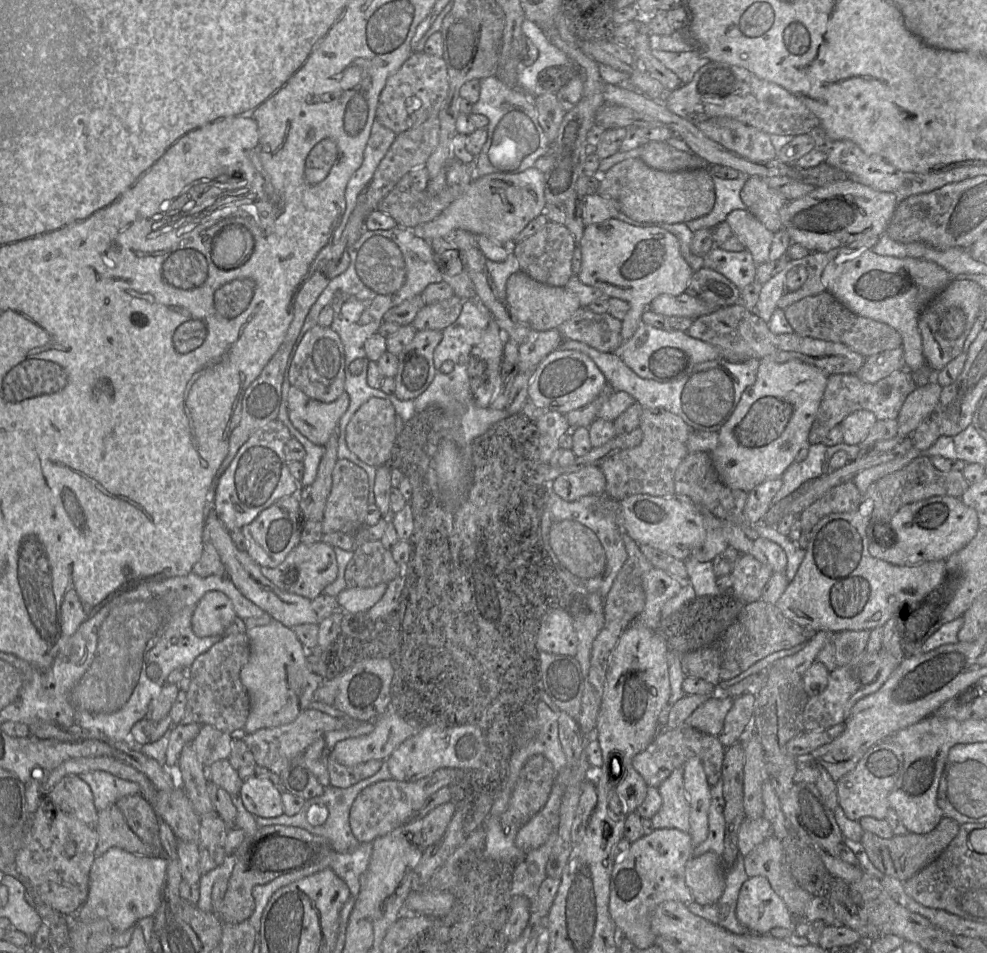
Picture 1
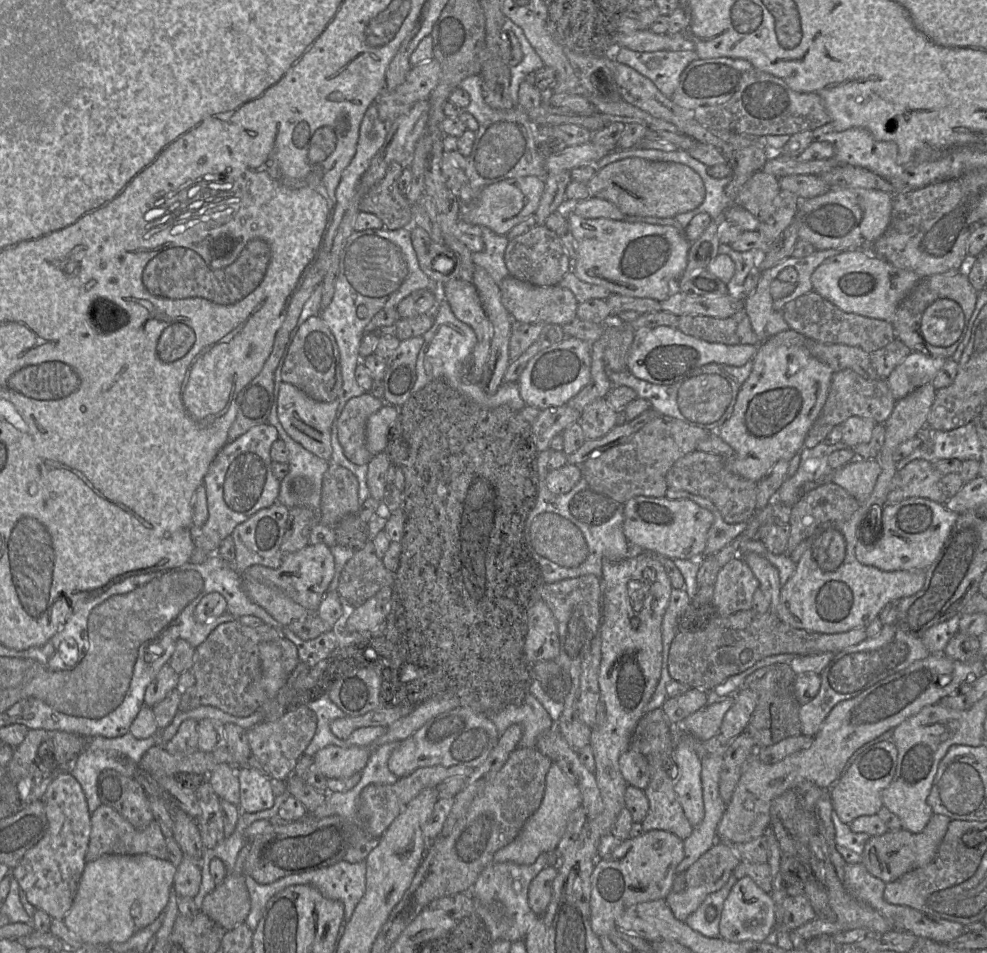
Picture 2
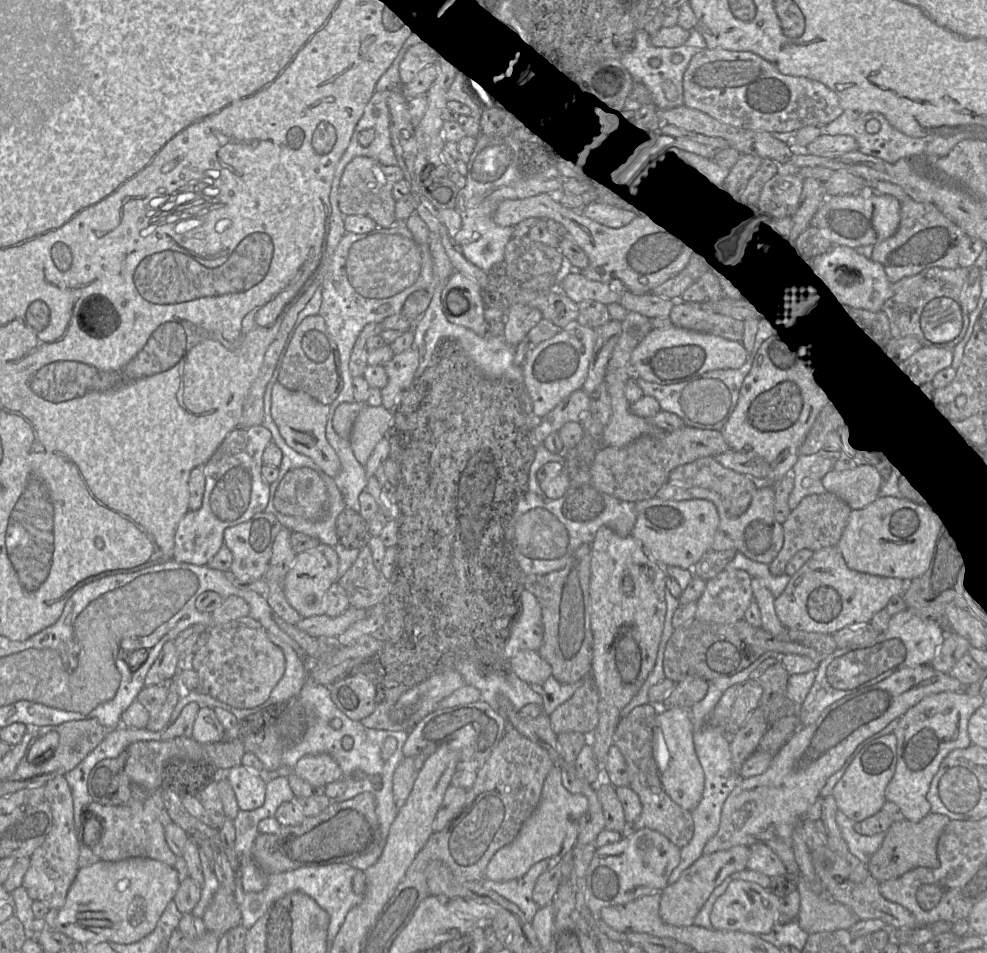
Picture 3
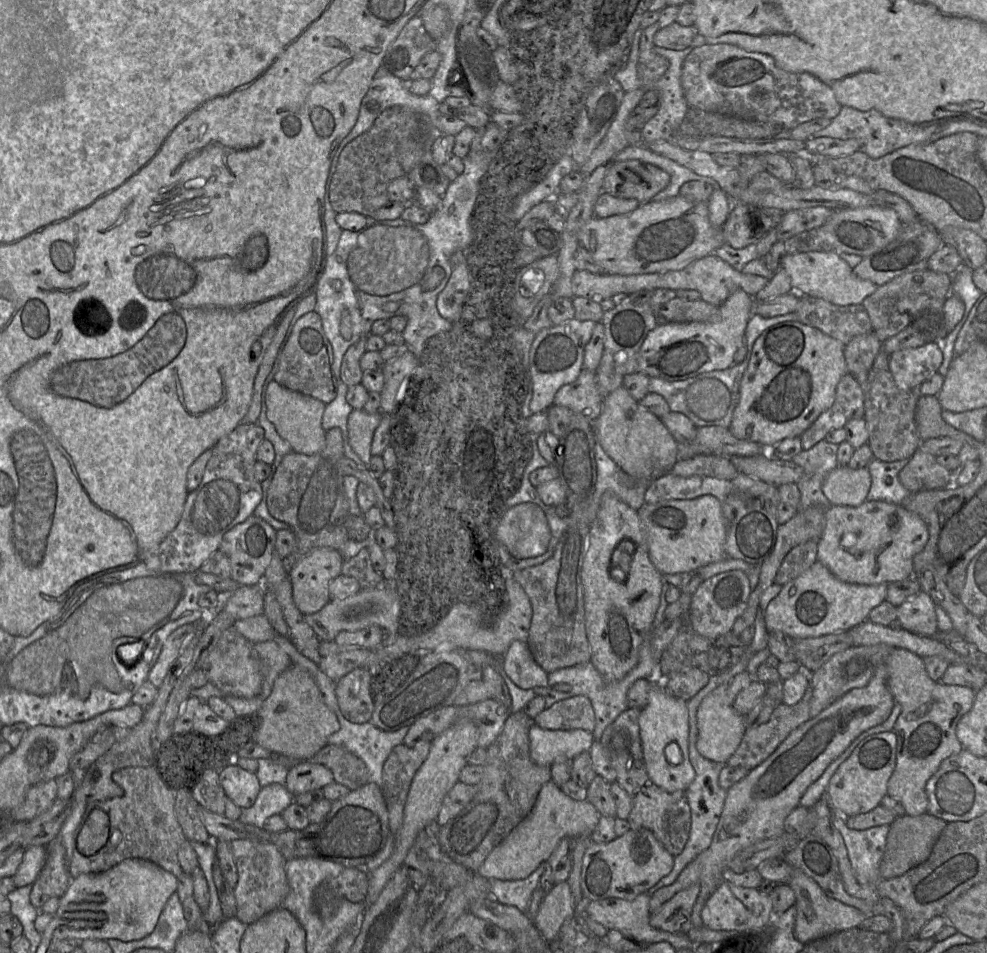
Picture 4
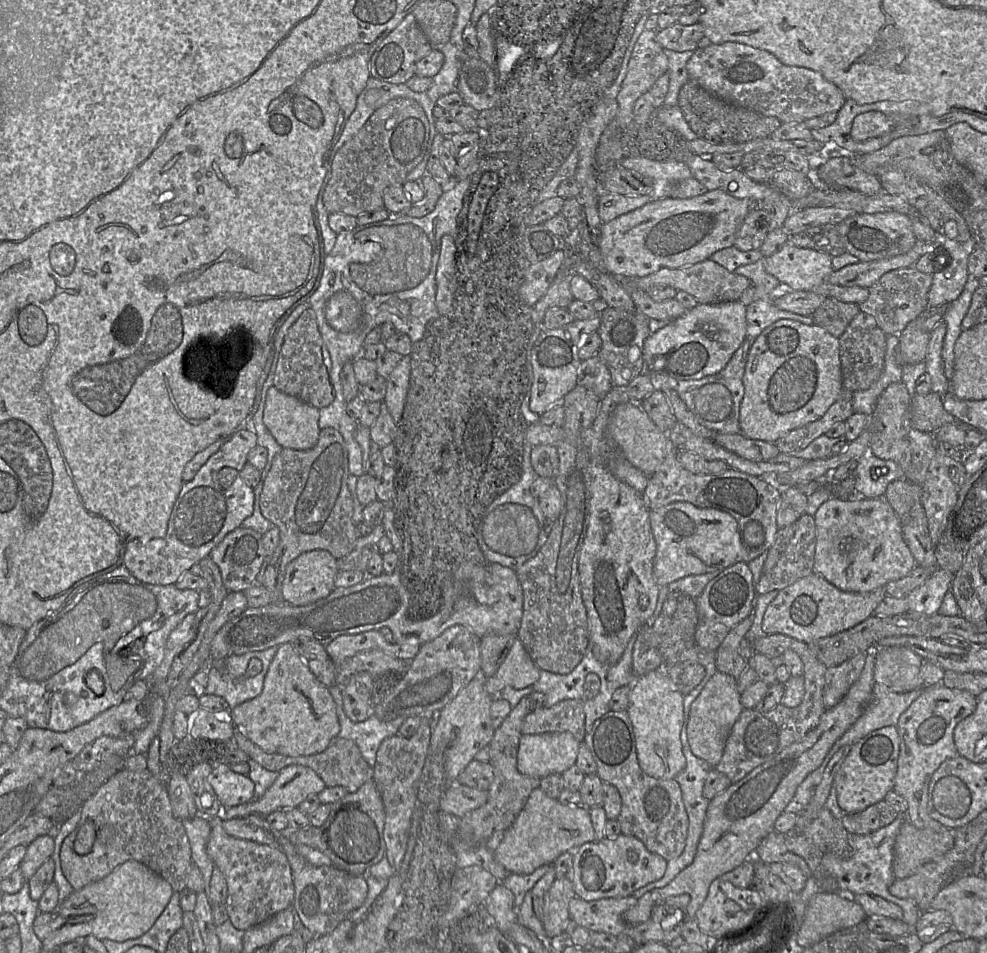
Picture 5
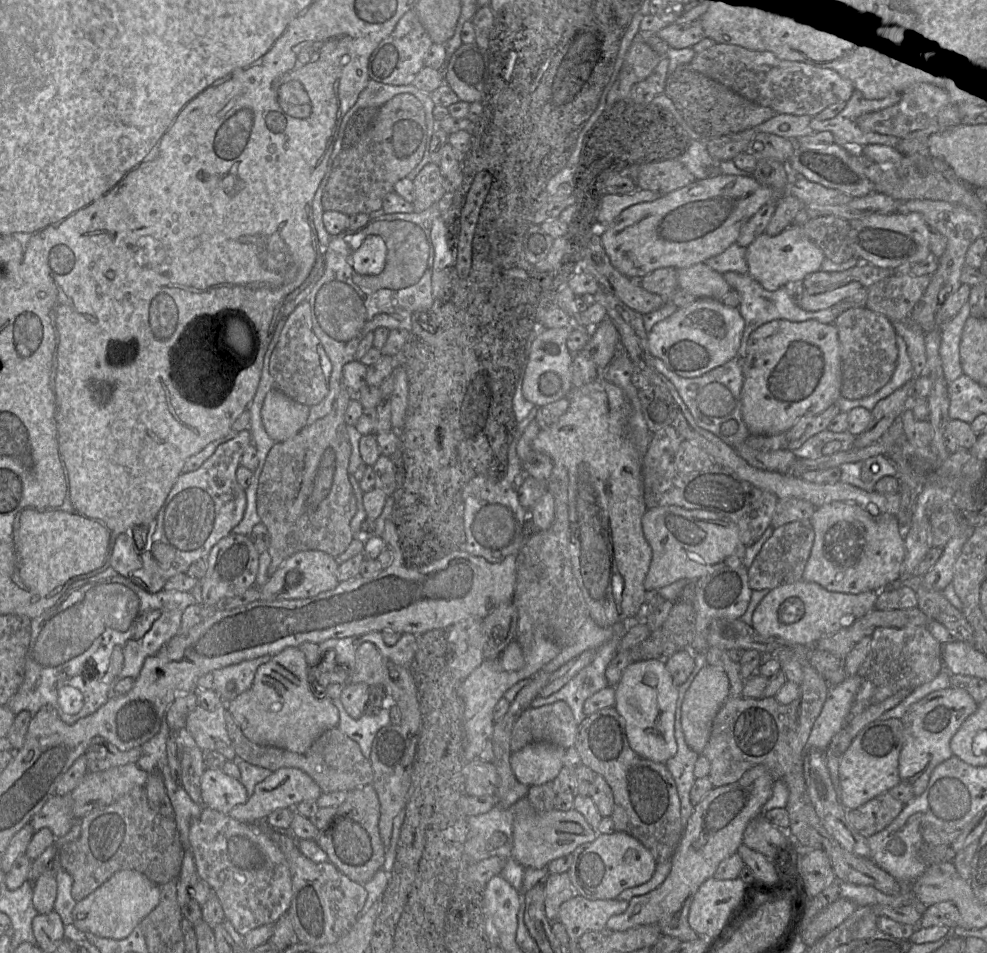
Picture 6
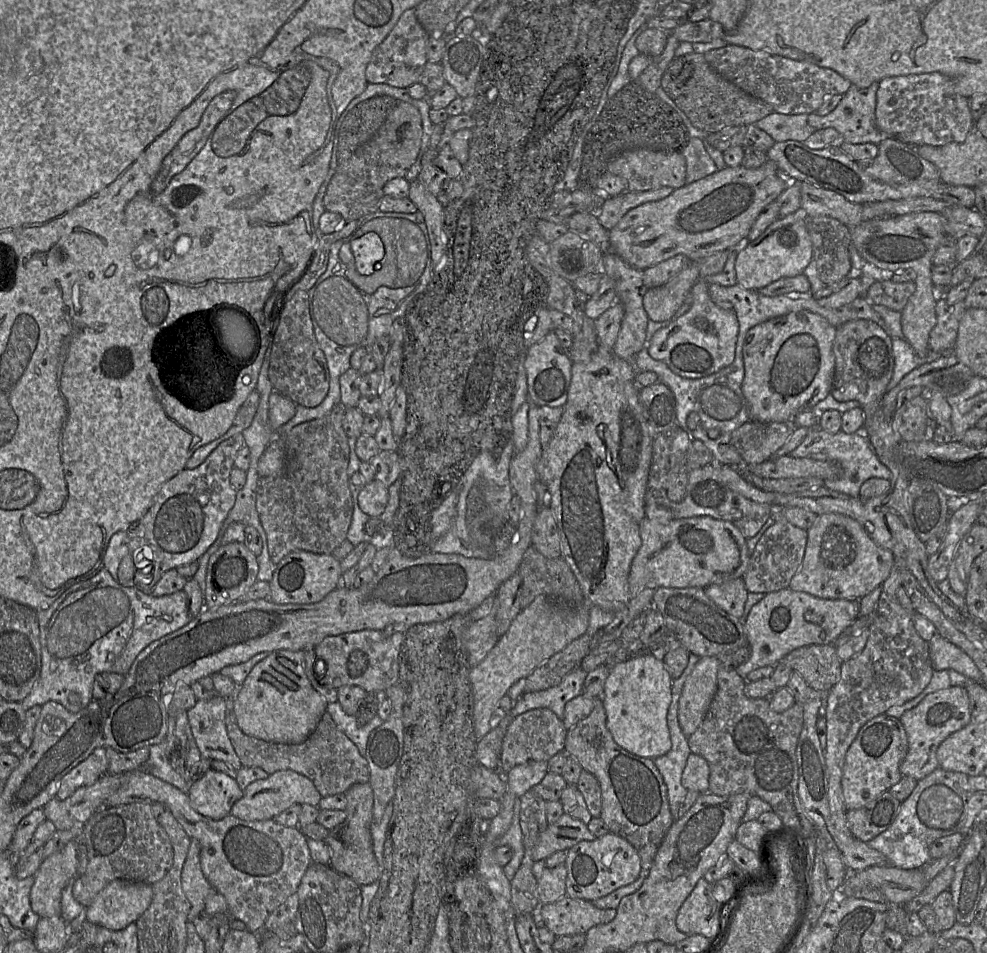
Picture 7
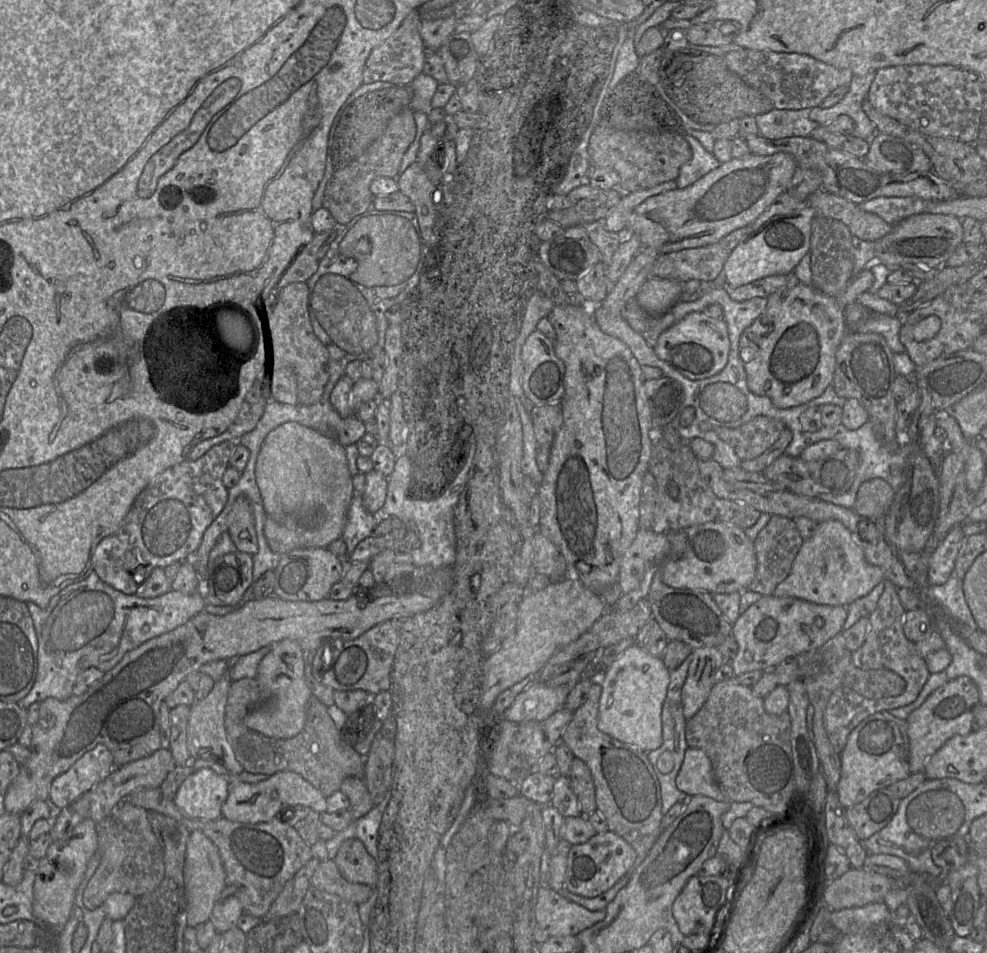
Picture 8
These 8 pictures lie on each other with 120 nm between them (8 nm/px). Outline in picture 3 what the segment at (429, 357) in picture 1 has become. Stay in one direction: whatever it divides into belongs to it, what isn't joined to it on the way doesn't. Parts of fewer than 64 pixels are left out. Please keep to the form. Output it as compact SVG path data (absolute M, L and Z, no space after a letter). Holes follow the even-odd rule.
M414 346L400 354L394 355L384 365L387 384L381 389L383 407L394 412L401 402L403 393L414 381L418 366L419 352Z

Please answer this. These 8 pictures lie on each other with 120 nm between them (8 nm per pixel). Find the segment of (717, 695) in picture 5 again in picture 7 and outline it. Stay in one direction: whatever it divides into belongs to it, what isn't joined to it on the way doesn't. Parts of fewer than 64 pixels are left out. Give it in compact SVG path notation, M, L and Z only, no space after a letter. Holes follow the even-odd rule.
M716 656L700 657L684 683L678 702L678 720L687 737L699 727L717 692L720 666Z

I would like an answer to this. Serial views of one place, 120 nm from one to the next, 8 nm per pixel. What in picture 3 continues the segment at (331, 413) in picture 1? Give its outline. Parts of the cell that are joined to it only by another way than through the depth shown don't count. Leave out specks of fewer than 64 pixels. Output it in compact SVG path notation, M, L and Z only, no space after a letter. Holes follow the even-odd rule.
M276 382L272 388L271 415L285 442L296 452L311 458L327 475L335 477L341 462L326 438L326 424L330 407L303 391L292 391Z

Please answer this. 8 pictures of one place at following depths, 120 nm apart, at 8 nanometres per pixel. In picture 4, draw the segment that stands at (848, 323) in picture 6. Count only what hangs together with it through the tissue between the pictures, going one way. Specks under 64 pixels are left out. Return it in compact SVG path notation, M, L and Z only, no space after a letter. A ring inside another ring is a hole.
M874 332L854 337L844 346L844 356L849 374L867 376L882 349L882 342Z

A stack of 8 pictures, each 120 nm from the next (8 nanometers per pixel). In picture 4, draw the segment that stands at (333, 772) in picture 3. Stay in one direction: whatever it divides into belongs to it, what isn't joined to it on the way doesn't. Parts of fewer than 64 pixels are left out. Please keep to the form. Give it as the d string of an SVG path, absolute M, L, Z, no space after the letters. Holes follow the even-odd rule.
M302 761L289 768L285 786L294 796L322 789L334 782L332 771L322 764Z

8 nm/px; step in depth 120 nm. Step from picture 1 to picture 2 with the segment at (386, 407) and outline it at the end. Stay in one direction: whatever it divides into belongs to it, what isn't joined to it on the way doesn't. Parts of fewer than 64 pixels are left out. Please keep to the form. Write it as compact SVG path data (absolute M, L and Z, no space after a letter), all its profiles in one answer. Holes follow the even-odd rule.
M370 393L351 398L344 406L337 423L338 440L348 460L357 465L367 465L373 455L366 447L366 424L368 418L384 406L384 401Z

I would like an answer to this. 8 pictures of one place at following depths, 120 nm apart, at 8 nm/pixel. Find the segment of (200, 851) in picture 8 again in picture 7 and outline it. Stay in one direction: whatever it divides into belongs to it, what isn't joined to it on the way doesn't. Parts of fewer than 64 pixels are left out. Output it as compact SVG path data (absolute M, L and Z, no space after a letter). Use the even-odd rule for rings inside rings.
M191 839L181 873L181 886L186 899L189 902L187 921L194 918L205 908L205 900L215 890L205 878L200 864L200 843Z

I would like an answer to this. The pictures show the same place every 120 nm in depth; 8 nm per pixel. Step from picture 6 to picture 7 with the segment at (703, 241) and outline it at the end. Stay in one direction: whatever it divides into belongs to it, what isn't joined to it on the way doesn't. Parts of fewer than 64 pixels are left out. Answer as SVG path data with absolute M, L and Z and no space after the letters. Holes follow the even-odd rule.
M769 159L755 169L746 168L743 165L727 166L700 180L674 189L670 195L663 199L647 202L629 210L617 225L608 231L611 251L614 254L628 265L641 271L679 254L685 255L690 261L683 271L664 285L645 290L643 306L648 319L654 322L670 319L690 294L693 285L700 279L699 262L717 252L744 243L759 214L779 197L788 181L776 163Z

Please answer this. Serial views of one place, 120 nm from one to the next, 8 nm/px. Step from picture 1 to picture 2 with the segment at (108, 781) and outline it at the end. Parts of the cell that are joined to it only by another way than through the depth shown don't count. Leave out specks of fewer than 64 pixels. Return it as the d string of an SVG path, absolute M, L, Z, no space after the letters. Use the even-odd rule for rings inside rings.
M158 731L155 735L146 739L137 739L129 732L115 738L95 736L91 739L87 739L86 748L78 756L70 768L69 773L80 783L87 800L89 812L91 814L102 805L98 794L98 777L100 773L103 770L111 769L123 776L133 777L135 770L138 768L140 759L149 748L154 745L159 745L164 748L162 739L161 731L160 733Z

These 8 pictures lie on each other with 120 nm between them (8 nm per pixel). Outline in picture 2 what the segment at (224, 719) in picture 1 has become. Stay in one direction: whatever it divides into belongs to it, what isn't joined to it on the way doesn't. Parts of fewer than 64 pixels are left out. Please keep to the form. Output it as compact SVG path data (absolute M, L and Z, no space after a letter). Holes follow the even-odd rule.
M238 619L218 625L197 648L191 671L195 684L181 696L179 711L187 712L200 706L213 706L237 717L247 717L263 705L266 693L262 687L259 646L262 642L277 643L282 649L282 663L287 674L297 666L298 650L283 636L283 631L270 625L249 627Z

